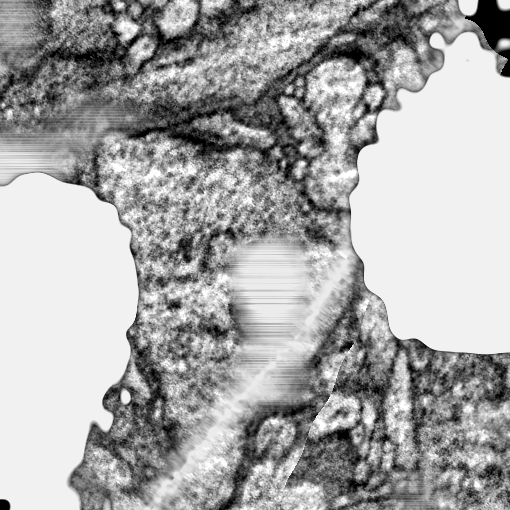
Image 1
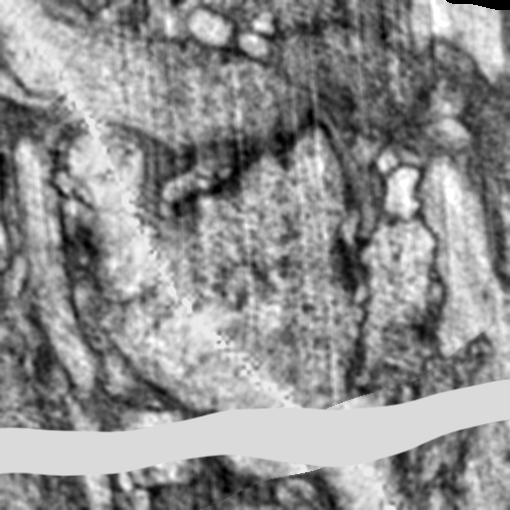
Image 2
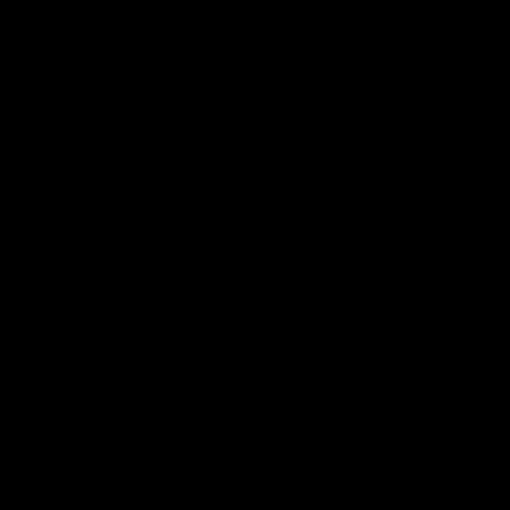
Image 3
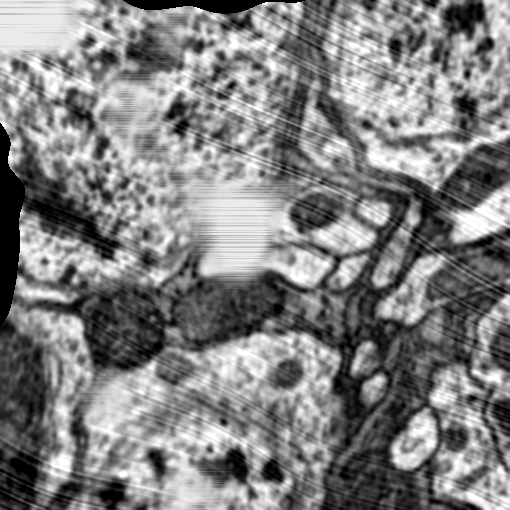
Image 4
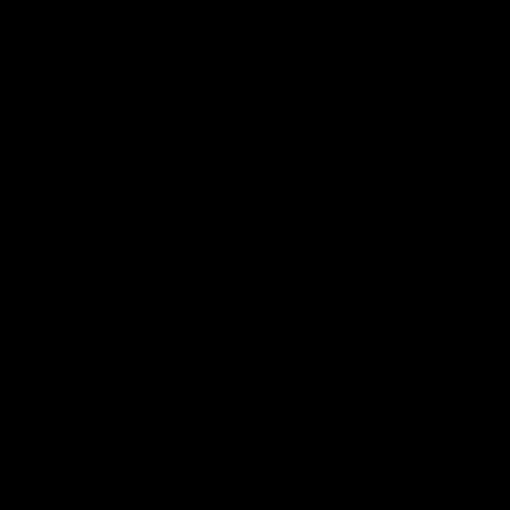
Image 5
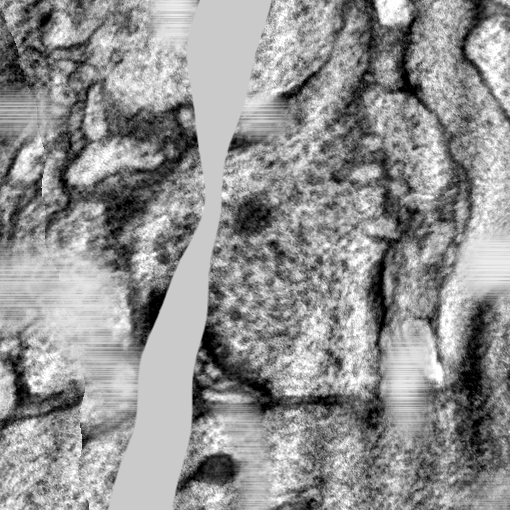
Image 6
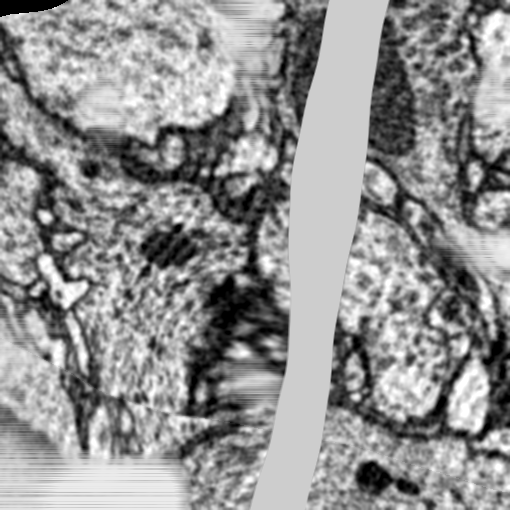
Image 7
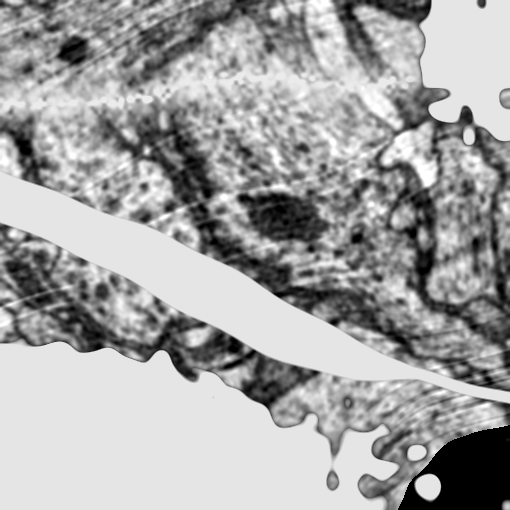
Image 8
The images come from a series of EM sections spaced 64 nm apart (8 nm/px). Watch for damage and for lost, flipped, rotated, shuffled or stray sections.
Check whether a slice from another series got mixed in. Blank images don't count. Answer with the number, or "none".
4

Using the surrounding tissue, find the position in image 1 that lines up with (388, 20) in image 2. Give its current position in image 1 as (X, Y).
(5, 53)

